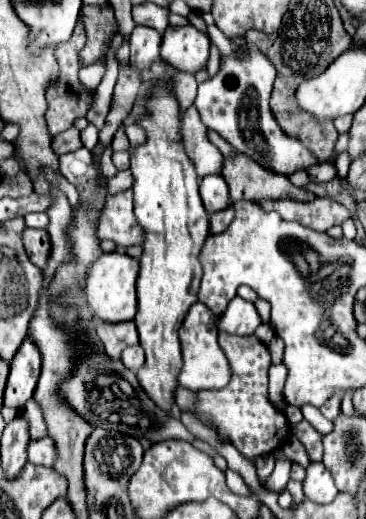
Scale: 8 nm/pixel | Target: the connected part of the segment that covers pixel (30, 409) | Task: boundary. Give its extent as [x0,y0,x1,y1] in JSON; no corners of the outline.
[22,400,46,440]

